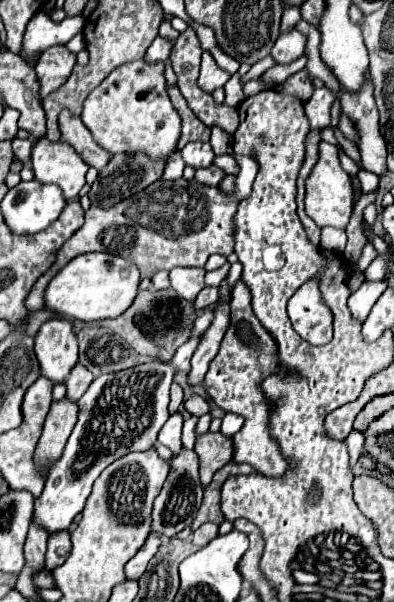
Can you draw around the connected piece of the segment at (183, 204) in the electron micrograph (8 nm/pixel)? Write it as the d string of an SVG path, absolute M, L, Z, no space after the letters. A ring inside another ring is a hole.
M236 155L236 161L240 167L238 173L238 193L234 195L222 195L216 187L206 187L196 181L176 179L176 181L156 181L138 195L132 195L130 199L118 203L114 209L98 209L90 207L86 213L84 225L60 247L54 265L38 277L32 291L26 297L26 309L38 311L44 309L42 303L42 291L46 289L46 283L62 269L64 263L70 259L92 253L92 251L108 251L114 255L122 255L124 259L130 259L138 269L142 277L152 277L156 271L170 267L204 267L206 259L212 253L230 255L234 251L234 237L230 235L230 219L234 217L238 197L246 197L250 193L254 175L256 175L256 163L250 157Z

